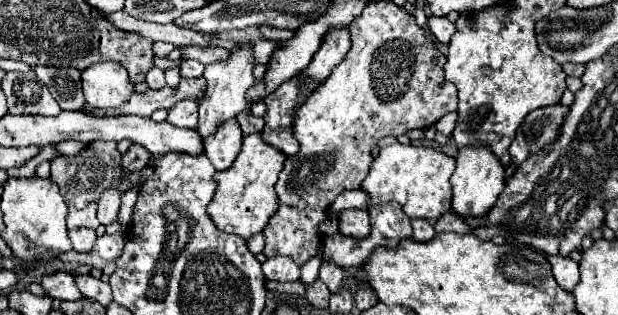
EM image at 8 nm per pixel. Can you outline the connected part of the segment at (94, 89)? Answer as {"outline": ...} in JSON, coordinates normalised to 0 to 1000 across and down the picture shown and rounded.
{"outline":[[[186,197],[150,203],[131,235],[134,298],[150,343],[193,343],[218,292],[218,267],[209,254],[206,222]]]}

